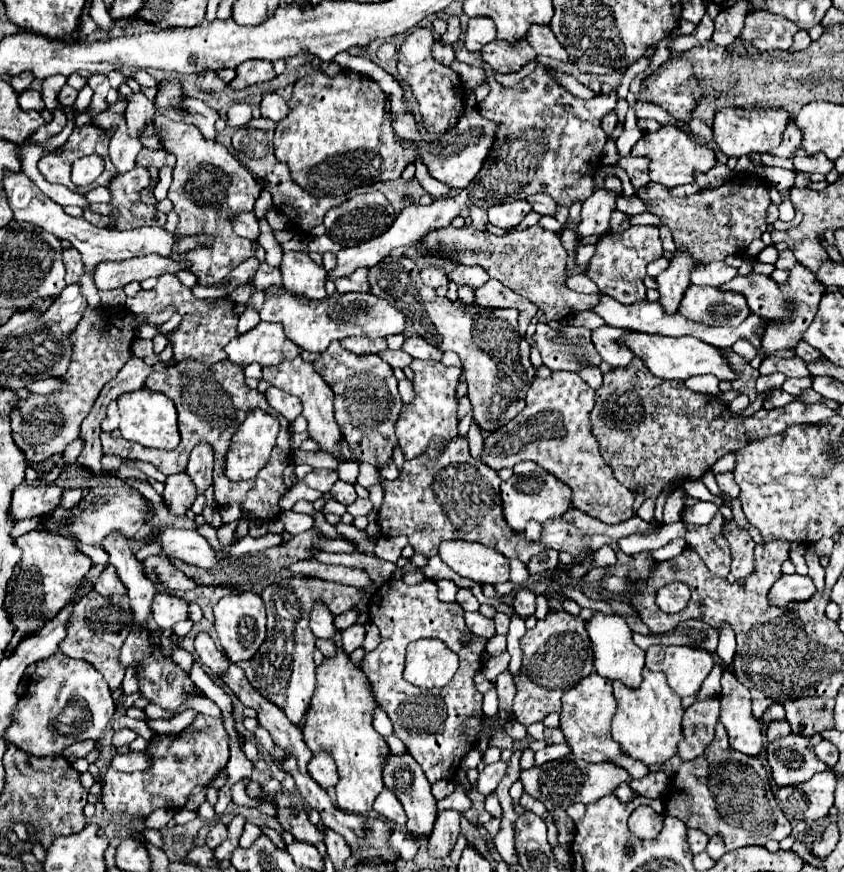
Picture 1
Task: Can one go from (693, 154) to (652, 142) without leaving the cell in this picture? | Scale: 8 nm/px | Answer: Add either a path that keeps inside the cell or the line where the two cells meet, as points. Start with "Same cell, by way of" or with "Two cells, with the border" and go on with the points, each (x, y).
Same cell, by way of (672, 153)

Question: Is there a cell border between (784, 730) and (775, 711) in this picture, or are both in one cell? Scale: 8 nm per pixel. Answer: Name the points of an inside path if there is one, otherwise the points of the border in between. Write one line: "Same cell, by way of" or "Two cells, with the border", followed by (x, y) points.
Two cells, with the border (764, 728), (769, 723), (771, 723), (771, 721), (783, 720), (785, 718)

